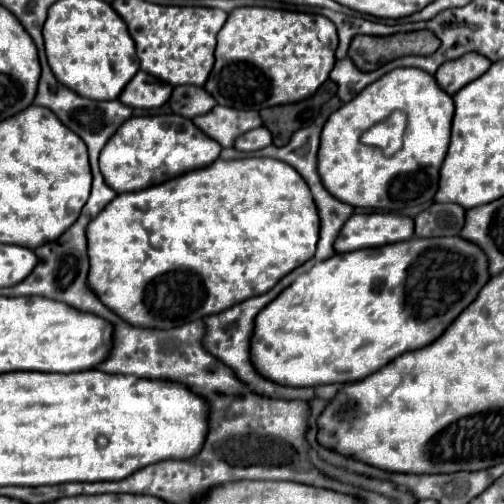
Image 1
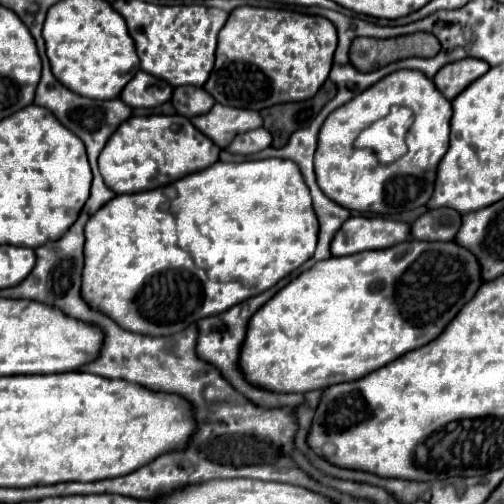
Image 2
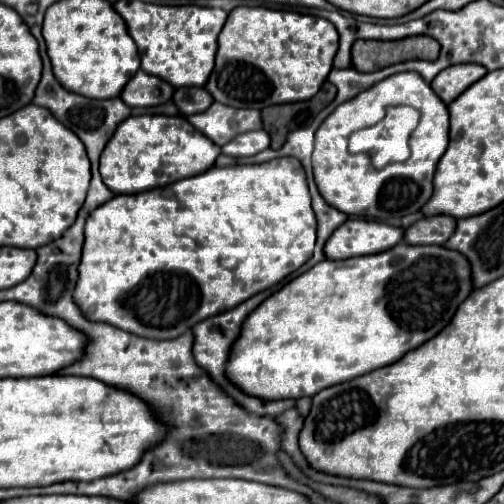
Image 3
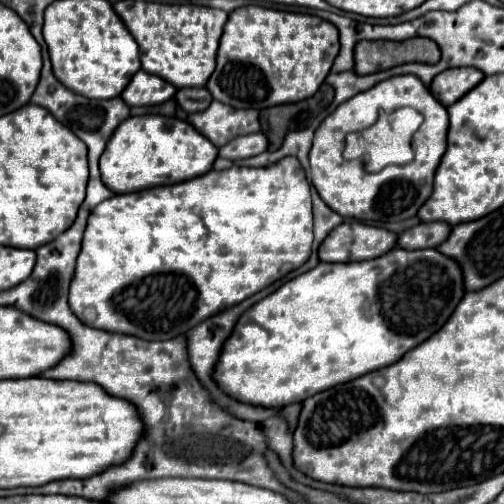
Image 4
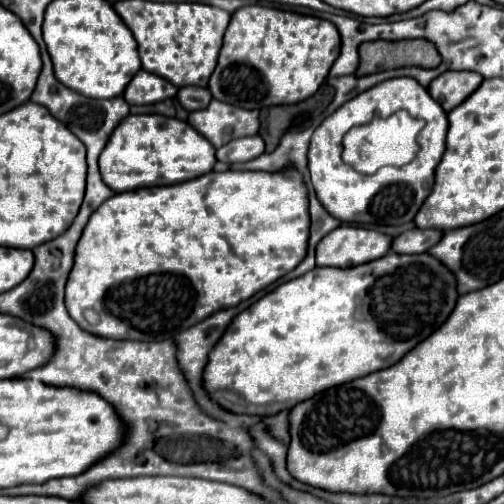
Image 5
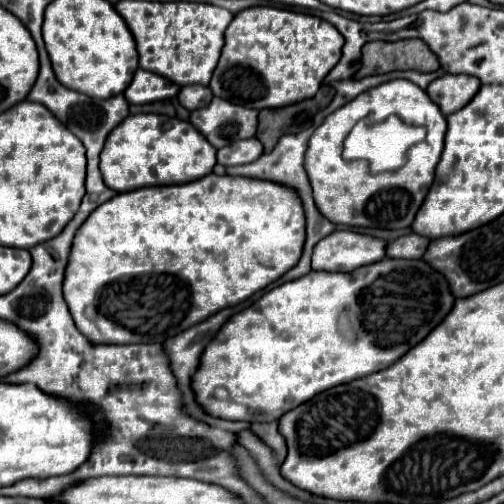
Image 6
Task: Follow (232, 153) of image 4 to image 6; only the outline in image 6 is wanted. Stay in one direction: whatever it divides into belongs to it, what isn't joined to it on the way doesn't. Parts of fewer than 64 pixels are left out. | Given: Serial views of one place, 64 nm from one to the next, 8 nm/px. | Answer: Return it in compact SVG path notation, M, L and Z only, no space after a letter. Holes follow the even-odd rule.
M236 140L236 144L228 144L222 150L218 150L218 164L222 166L238 166L238 164L250 164L262 154L262 144L252 140Z

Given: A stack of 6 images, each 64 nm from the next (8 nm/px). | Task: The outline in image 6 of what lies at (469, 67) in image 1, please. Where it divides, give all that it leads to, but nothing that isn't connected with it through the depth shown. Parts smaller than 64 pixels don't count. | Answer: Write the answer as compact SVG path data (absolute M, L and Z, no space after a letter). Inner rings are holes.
M442 76L426 88L426 94L444 112L444 116L448 116L464 108L474 98L478 88L480 82L474 76Z

